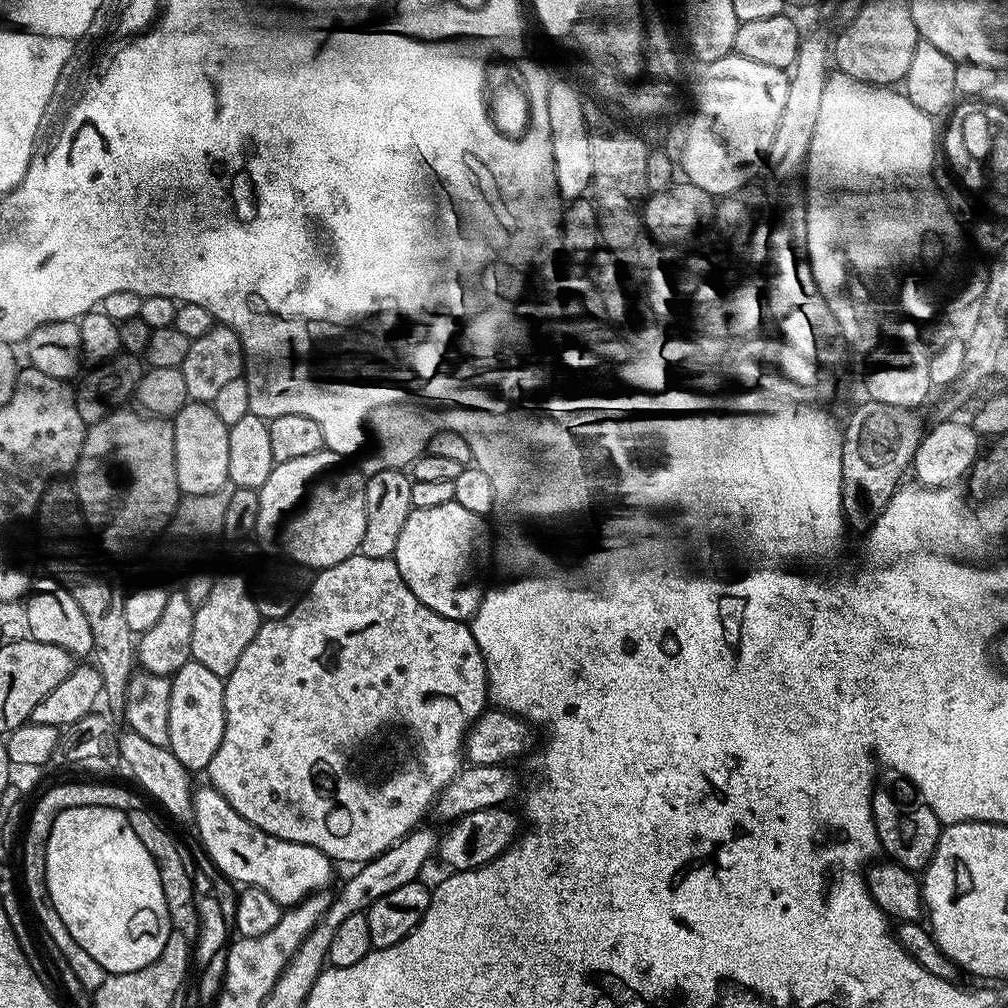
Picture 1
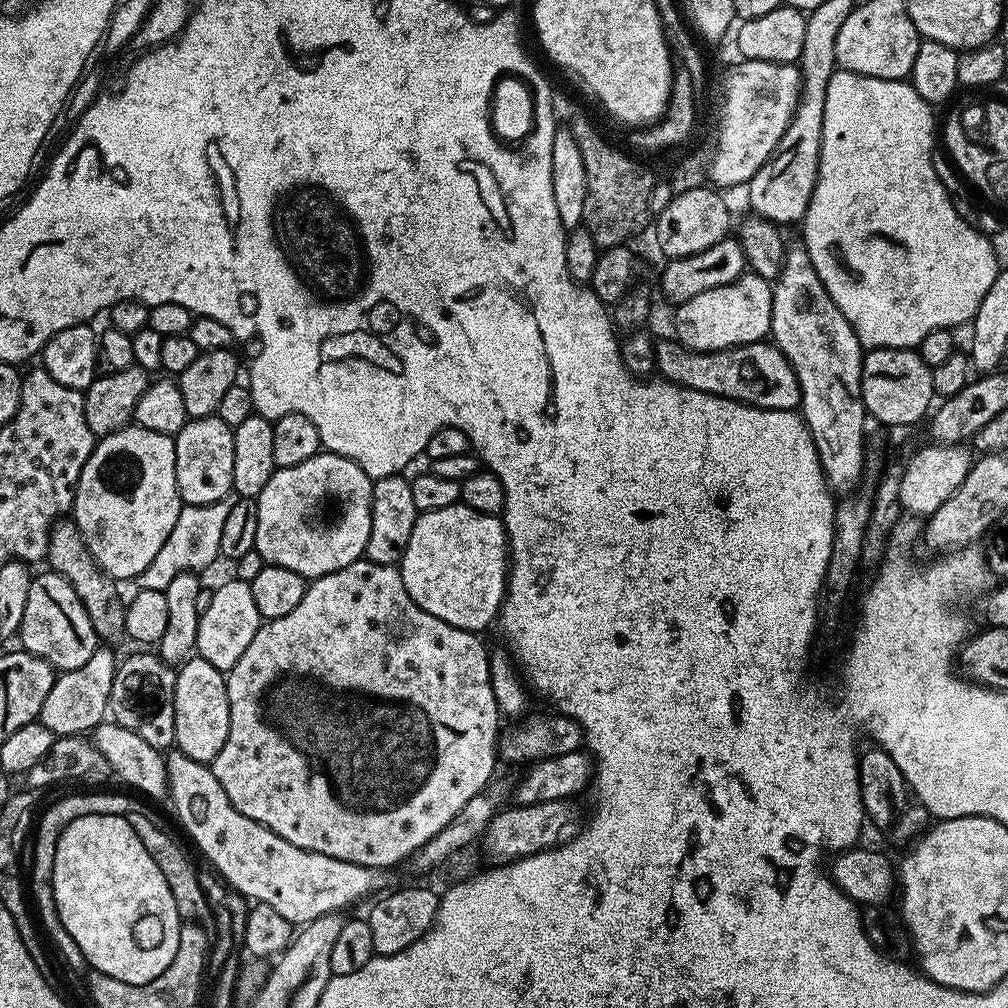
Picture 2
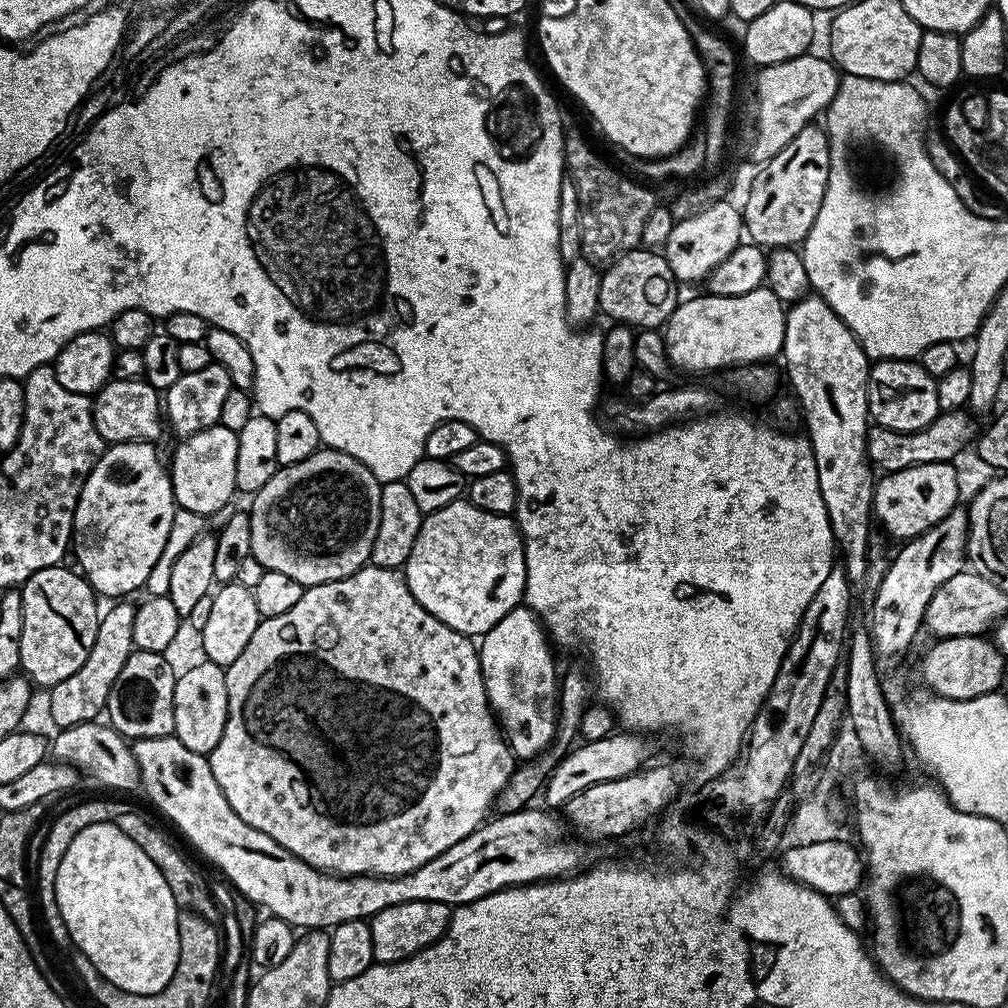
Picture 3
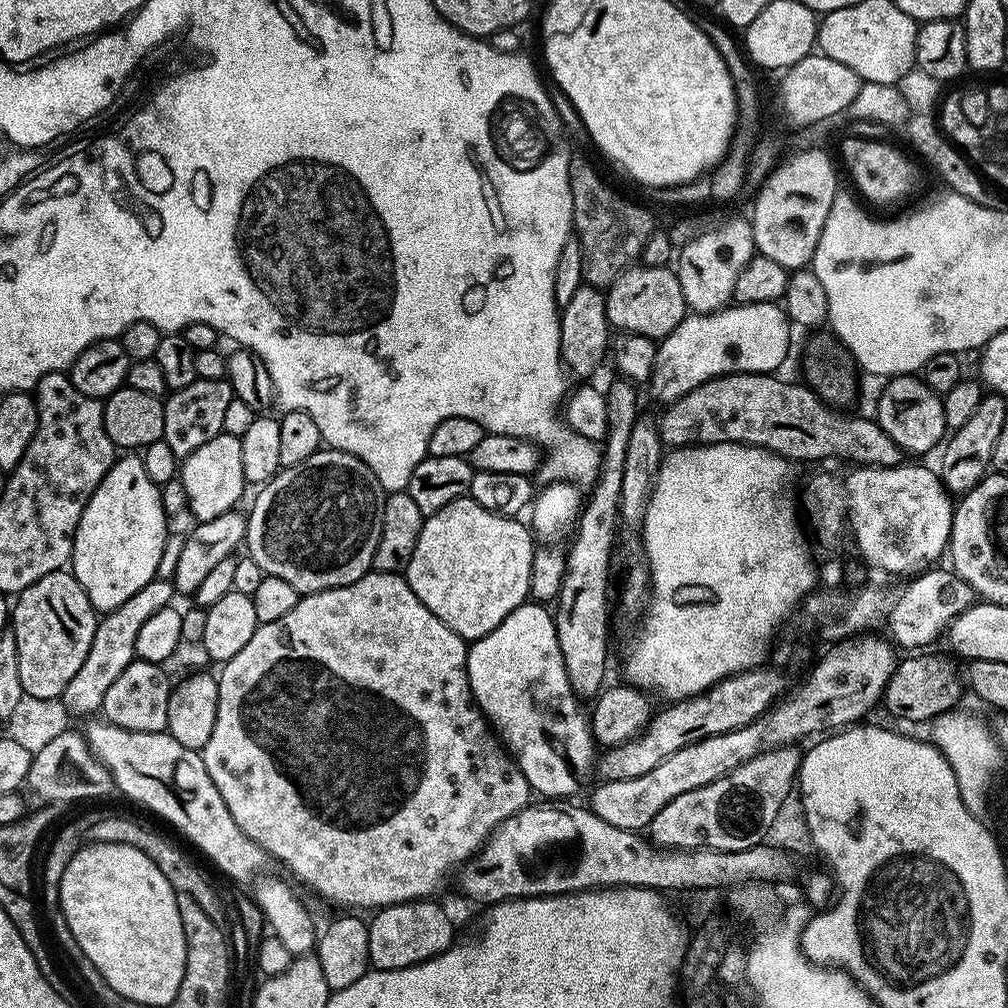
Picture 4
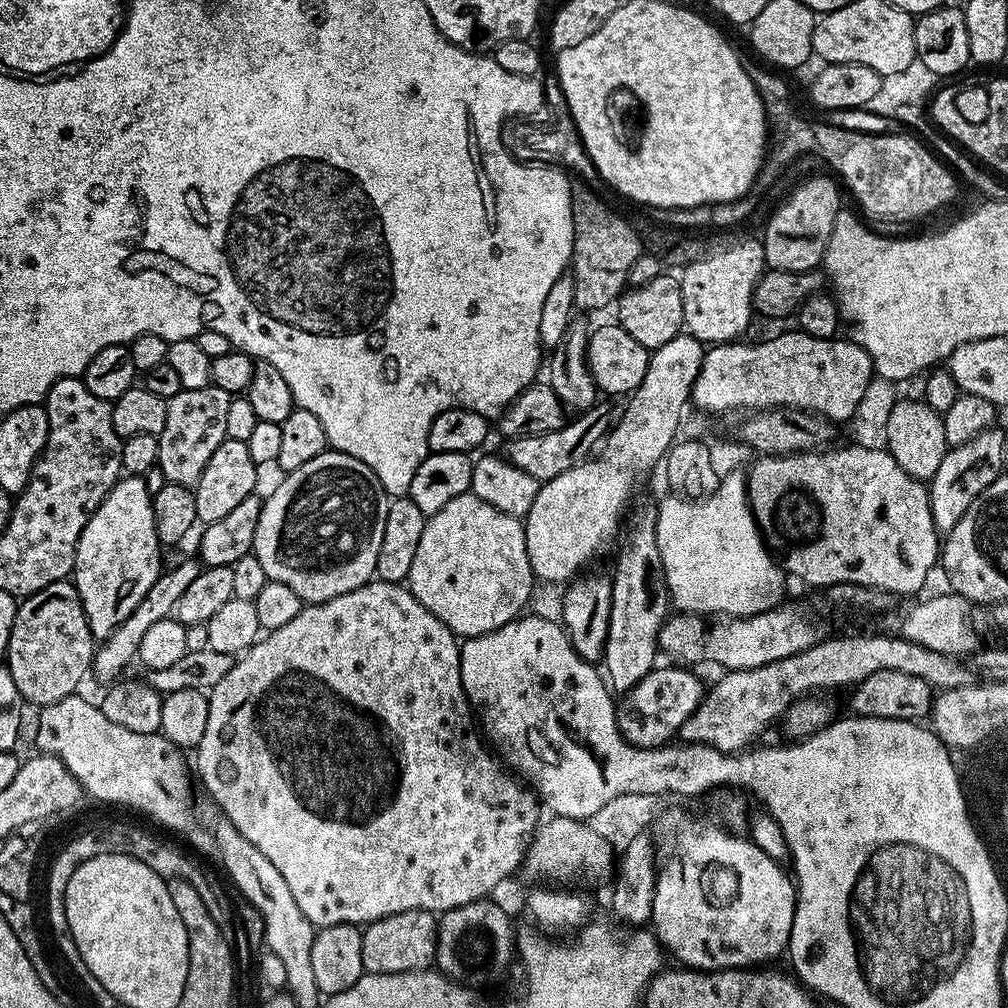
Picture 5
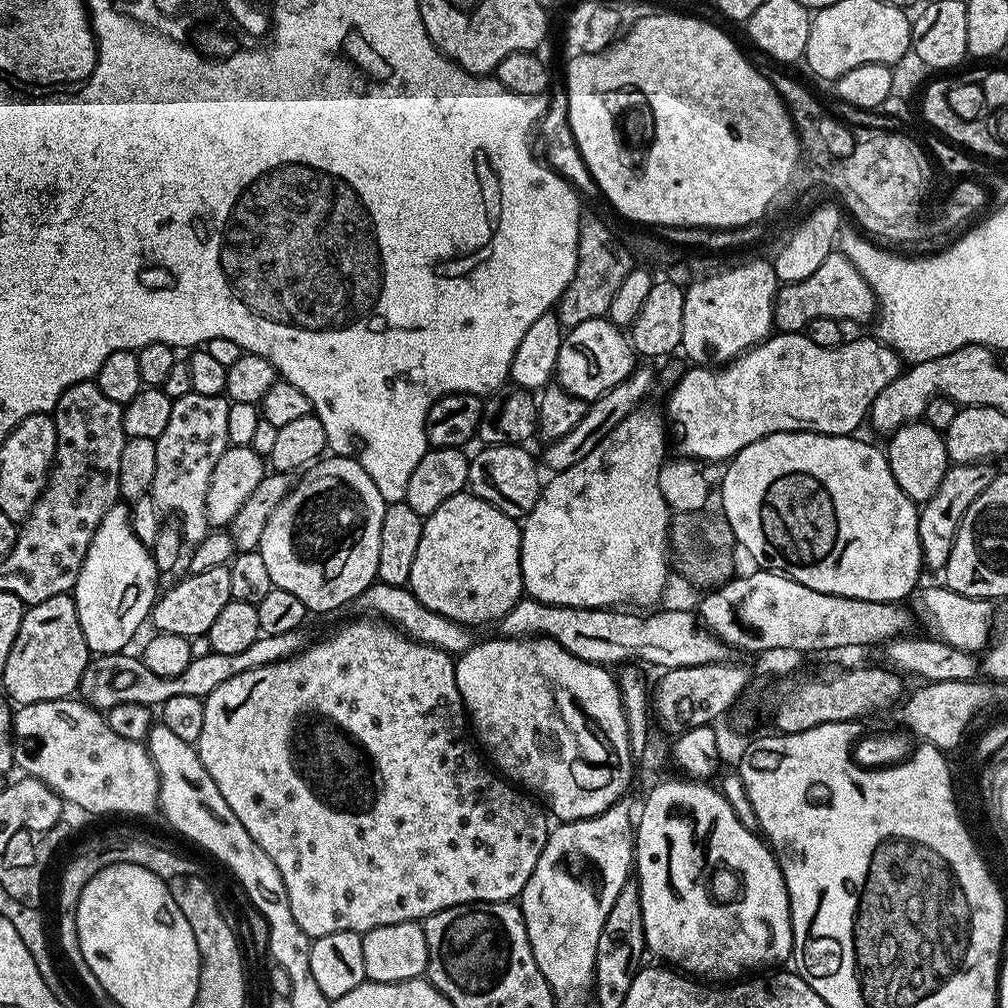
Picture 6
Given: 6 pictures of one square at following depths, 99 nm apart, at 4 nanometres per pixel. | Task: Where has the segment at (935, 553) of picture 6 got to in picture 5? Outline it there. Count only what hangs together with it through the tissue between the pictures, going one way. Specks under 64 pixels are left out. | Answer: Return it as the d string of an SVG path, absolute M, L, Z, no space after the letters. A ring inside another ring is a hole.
M1000 426L987 428L982 434L970 438L970 442L962 442L949 447L942 458L942 466L932 475L927 485L930 514L934 518L937 533L947 534L958 526L962 514L970 510L970 502L986 490L995 480L1005 475L1004 468L1004 432Z

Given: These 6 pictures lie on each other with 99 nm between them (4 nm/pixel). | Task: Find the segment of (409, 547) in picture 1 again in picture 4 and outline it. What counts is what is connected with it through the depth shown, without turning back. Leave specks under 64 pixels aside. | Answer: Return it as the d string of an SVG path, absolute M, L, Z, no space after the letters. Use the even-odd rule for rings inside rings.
M462 495L448 505L442 506L440 510L429 515L424 521L422 534L418 534L418 546L414 546L414 555L410 558L410 566L406 573L408 585L410 586L410 590L414 590L414 594L418 594L422 606L426 606L426 610L430 610L430 614L434 614L443 624L450 626L450 630L457 632L466 642L471 642L482 638L486 634L490 634L490 630L498 627L519 604L523 604L529 599L530 574L532 573L532 558L534 555L534 536L530 531L529 525L525 521L523 524L522 521L523 519L520 518L494 514L490 510L486 510L486 506L478 506L478 502L474 502L467 495Z

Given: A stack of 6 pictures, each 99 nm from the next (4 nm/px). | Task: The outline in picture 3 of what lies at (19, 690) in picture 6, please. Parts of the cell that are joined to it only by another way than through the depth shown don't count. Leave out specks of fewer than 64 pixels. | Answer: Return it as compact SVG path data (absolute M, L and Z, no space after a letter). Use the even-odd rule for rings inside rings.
M57 566L38 570L22 585L22 636L21 636L21 658L20 668L23 675L33 685L41 689L52 689L56 683L74 674L90 654L91 646L94 645L94 638L97 637L102 608L99 608L98 597L92 587L84 579L79 571Z

